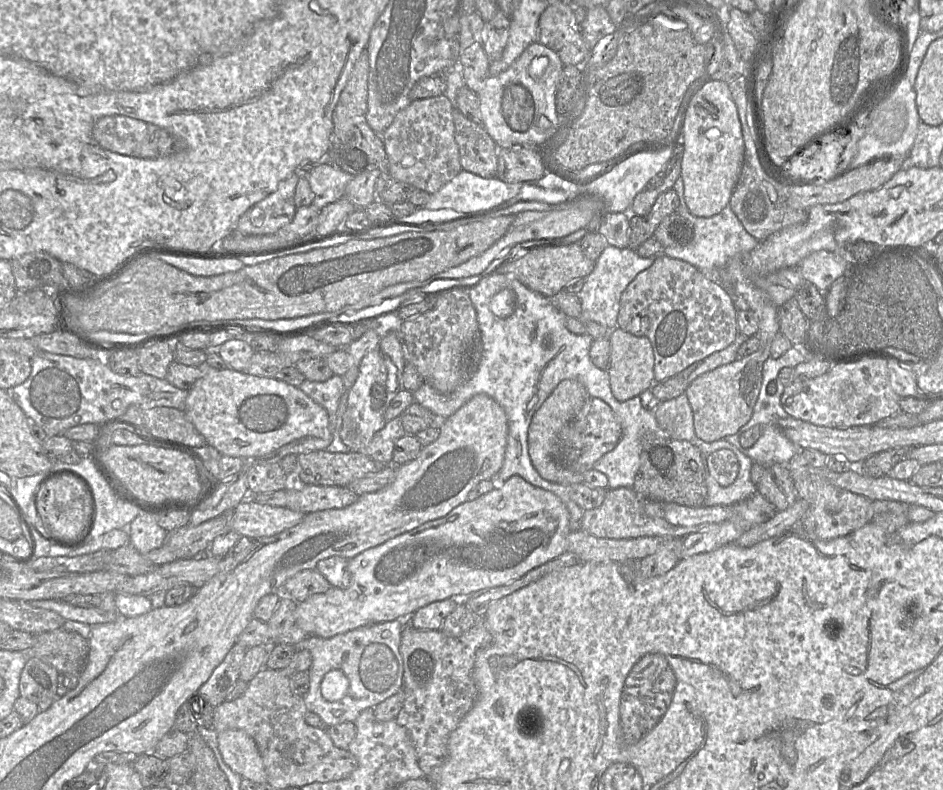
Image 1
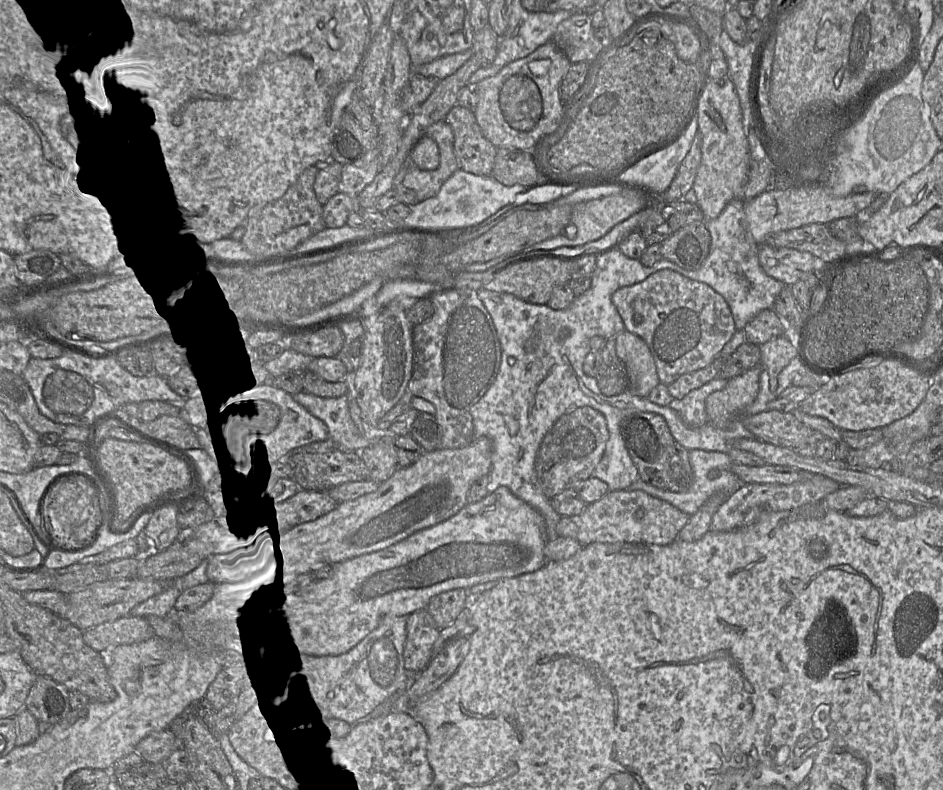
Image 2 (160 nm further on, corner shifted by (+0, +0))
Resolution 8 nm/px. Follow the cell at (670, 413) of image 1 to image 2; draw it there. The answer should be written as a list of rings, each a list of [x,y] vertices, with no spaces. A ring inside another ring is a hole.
[[[717,377],[700,388],[691,390],[682,399],[673,399],[668,406],[678,413],[687,426],[699,427],[707,422],[707,397],[715,391],[722,390],[727,383],[728,380]]]

